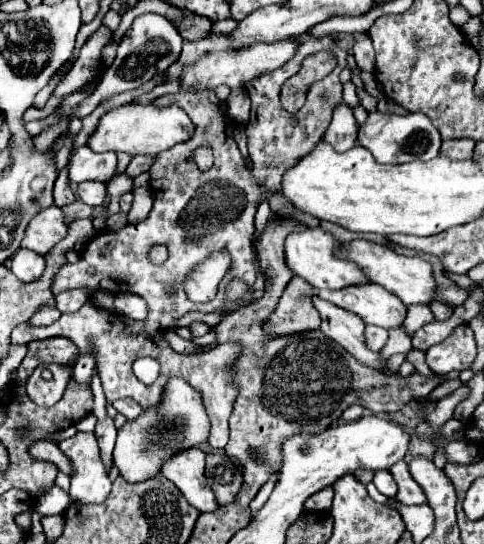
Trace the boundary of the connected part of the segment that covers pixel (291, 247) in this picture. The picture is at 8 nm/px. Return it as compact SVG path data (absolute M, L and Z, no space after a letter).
M309 228L305 232L291 232L285 238L285 264L295 276L301 276L315 290L321 290L321 288L337 290L337 288L345 288L351 284L365 284L367 278L353 262L335 258L333 252L337 246L339 242L321 228Z

